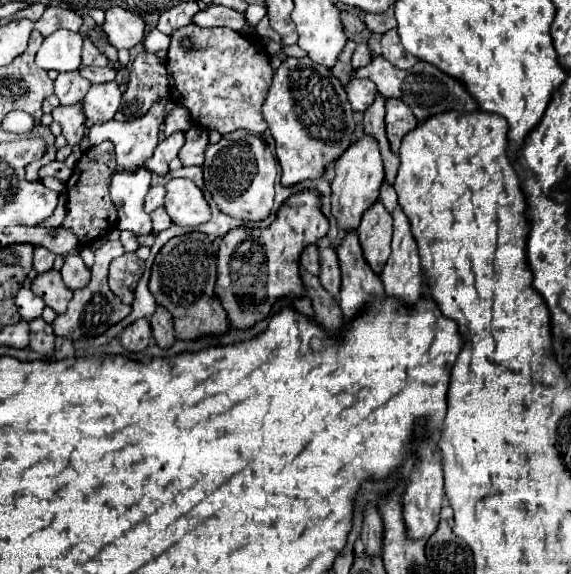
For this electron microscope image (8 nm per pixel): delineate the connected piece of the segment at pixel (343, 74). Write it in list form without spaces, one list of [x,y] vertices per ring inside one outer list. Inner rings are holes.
[[[348,40],[348,46],[344,48],[342,56],[338,58],[338,64],[332,68],[332,74],[344,84],[344,88],[346,88],[348,82],[352,80],[352,72],[354,72],[354,68],[352,68],[352,64],[350,64],[350,58],[352,58],[354,48],[356,48],[356,44],[354,44],[352,40]]]

